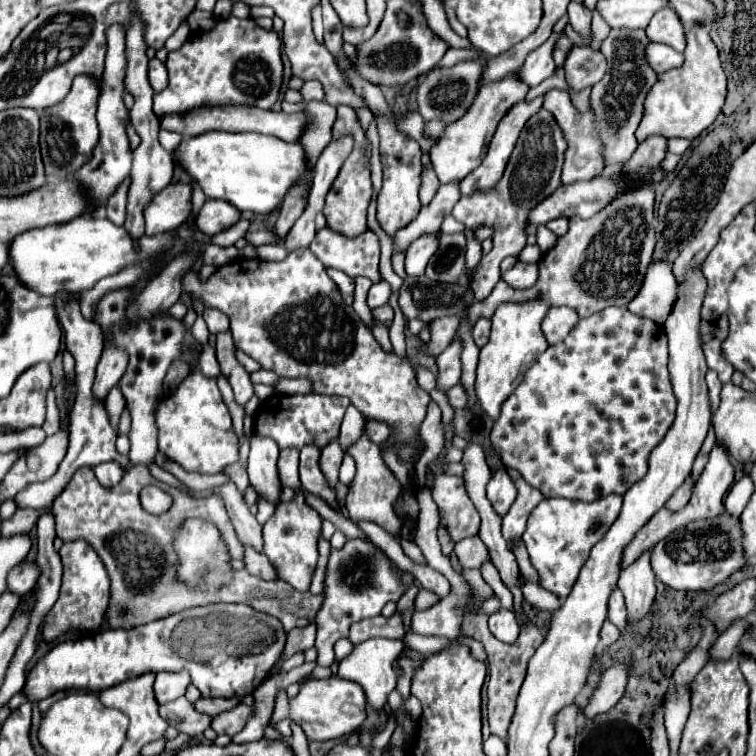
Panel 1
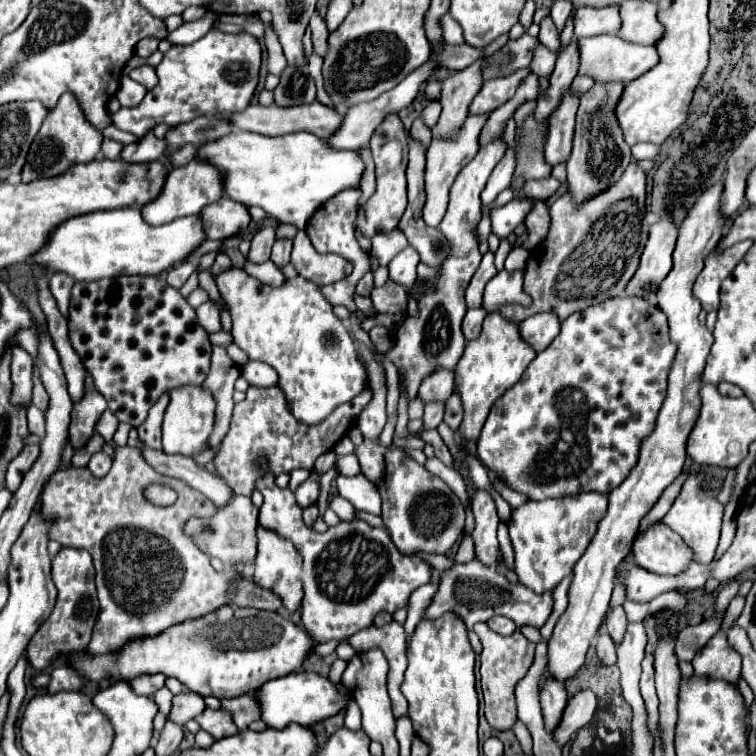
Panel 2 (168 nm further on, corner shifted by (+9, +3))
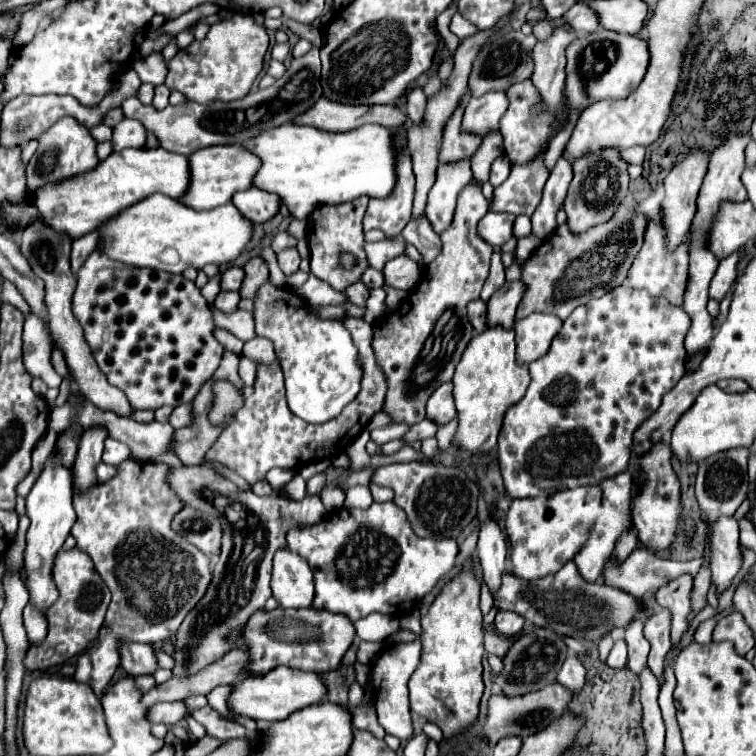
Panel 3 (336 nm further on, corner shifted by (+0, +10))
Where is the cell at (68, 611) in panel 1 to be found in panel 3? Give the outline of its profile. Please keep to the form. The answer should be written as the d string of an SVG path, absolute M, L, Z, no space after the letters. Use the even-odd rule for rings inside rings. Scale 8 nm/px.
M78 548L58 552L58 560L54 562L54 582L58 584L60 600L56 600L54 608L50 608L50 612L48 612L48 636L46 636L46 640L40 646L30 646L28 648L28 654L26 654L26 668L28 670L48 670L48 668L60 666L60 664L72 660L76 654L84 652L96 640L98 630L104 622L106 608L110 604L108 586L104 584L104 580L96 572L96 568L92 564L92 558L86 552L80 552Z

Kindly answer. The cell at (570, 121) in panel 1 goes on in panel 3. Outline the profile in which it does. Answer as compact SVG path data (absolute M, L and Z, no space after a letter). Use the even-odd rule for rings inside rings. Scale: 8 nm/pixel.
M542 20L538 24L534 24L534 36L542 42L546 42L550 38L550 34L554 32L554 26L548 22L548 20Z

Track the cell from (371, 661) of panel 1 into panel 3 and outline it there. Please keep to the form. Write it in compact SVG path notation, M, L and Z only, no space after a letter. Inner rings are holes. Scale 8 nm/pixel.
M420 640L414 644L392 644L378 656L372 664L372 688L374 688L374 704L378 710L378 722L386 730L400 740L412 738L412 714L408 704L408 680L418 666L420 660Z

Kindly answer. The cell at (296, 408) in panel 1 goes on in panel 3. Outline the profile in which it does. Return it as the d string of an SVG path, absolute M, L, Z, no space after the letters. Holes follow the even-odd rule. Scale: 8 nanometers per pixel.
M346 316L342 320L346 328L350 330L354 344L358 346L360 364L364 366L362 392L354 398L354 402L350 402L340 412L340 416L336 416L334 420L326 424L306 424L302 418L294 416L288 410L286 392L284 392L284 376L282 376L280 366L278 364L258 366L253 394L245 399L234 421L222 432L216 444L208 450L206 460L226 464L234 472L238 472L246 482L254 484L254 482L260 482L270 468L300 470L302 466L310 462L332 458L334 454L338 454L336 450L346 448L350 440L354 440L354 436L358 436L358 432L362 432L368 426L370 418L382 410L382 404L386 400L388 382L372 350L372 338L374 338L372 326L352 316ZM230 452L236 452L242 456L230 456Z

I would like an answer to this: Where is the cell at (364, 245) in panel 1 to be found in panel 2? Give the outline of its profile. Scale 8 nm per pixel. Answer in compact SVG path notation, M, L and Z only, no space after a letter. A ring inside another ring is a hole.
M297 231L293 239L291 263L295 265L299 275L305 275L305 279L313 279L313 283L317 285L337 283L353 271L353 263L343 259L341 255L319 255L305 231Z

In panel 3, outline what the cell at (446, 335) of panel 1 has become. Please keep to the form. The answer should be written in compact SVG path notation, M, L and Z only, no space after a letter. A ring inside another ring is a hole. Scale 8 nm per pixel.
M472 180L458 196L458 204L456 204L456 212L454 212L450 228L446 228L440 234L440 240L444 246L442 254L426 266L422 284L418 284L412 290L412 294L406 296L402 306L396 312L388 314L374 328L374 352L378 356L378 364L382 366L388 378L388 394L386 394L384 410L392 416L394 422L406 422L412 426L426 418L426 400L430 398L430 392L434 392L438 384L452 380L454 368L472 338L472 326L466 316L466 306L470 300L476 300L480 296L482 284L488 276L488 266L492 256L492 246L478 236L478 222L486 212L488 212L488 202L482 196L478 180Z

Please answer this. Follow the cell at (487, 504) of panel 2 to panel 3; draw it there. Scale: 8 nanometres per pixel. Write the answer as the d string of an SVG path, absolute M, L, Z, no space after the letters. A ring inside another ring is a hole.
M490 516L480 526L476 552L480 556L480 564L482 564L482 570L484 570L484 580L490 588L490 592L494 592L494 588L498 588L498 580L500 580L504 568L506 568L506 554L508 554L506 536L500 530L494 516Z

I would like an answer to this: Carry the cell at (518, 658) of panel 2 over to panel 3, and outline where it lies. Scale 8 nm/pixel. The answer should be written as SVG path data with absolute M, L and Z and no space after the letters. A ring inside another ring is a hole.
M486 632L484 634L484 646L486 646L486 652L490 654L496 654L498 658L504 658L506 652L510 650L510 646L516 642L516 638L508 638L500 632Z

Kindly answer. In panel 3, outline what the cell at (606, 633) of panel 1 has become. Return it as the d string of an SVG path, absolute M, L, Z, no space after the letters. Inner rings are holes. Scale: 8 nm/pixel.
M618 638L608 654L608 660L606 660L608 666L612 668L624 668L626 666L626 642L622 638Z

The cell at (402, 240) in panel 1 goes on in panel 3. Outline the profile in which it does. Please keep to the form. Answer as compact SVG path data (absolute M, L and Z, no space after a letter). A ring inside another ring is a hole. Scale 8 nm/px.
M386 238L382 242L366 244L366 256L370 260L370 266L376 270L382 270L388 260L404 254L404 250L406 250L406 244L398 238Z

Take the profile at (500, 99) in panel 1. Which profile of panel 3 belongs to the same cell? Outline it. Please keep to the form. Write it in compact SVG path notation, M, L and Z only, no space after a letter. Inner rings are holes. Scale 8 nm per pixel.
M470 158L438 166L438 178L428 194L428 204L426 204L426 216L438 234L442 232L442 228L450 224L454 216L458 192L470 180L472 180Z

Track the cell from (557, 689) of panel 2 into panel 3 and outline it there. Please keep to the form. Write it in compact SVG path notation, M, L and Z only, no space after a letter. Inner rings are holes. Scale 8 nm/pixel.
M570 654L562 664L562 670L558 672L556 682L568 688L570 692L578 692L584 686L584 676L586 676L586 668L574 654Z

